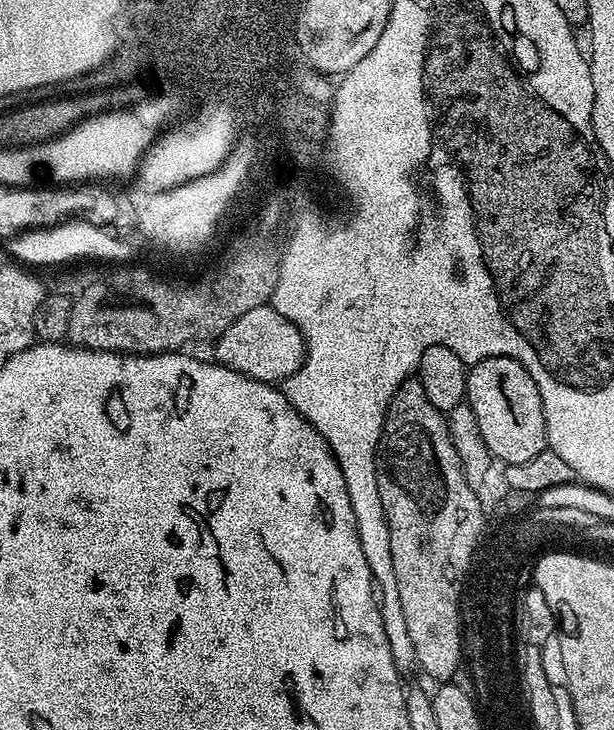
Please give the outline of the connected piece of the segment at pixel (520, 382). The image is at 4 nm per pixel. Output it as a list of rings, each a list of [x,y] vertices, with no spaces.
[[[491,356],[468,368],[467,404],[478,418],[478,430],[501,465],[527,462],[548,448],[548,431],[538,386],[514,358]]]

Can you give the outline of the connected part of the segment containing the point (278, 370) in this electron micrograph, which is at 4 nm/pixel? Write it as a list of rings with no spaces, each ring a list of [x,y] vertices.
[[[271,303],[254,306],[254,310],[246,310],[246,314],[238,318],[238,322],[231,324],[221,336],[216,337],[214,347],[216,347],[215,363],[225,364],[235,372],[241,372],[243,376],[248,376],[252,380],[261,380],[267,384],[287,380],[290,374],[294,374],[304,365],[306,359],[304,336],[299,326],[294,321],[287,320],[282,314],[278,314],[278,310],[274,310]]]

